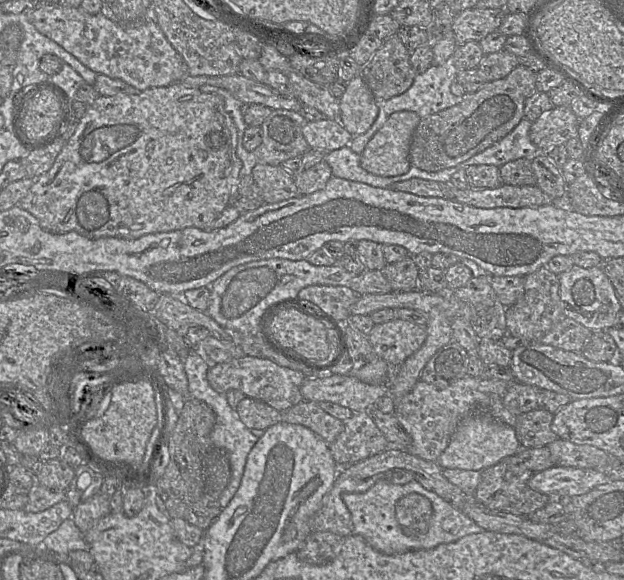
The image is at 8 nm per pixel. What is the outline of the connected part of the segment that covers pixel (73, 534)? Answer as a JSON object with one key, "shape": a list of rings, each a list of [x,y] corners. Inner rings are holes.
{"shape":[[[72,517],[63,521],[57,530],[50,533],[43,540],[41,546],[46,551],[58,554],[67,554],[76,550],[88,550],[88,544]]]}

